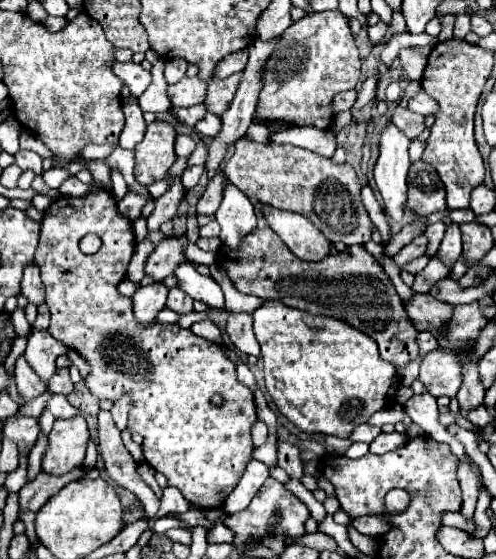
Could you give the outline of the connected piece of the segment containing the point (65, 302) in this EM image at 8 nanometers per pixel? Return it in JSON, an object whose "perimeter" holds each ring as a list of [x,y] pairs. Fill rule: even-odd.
{"perimeter":[[[91,183],[93,185],[93,191],[85,197],[73,197],[71,199],[71,207],[69,207],[69,197],[57,197],[49,209],[45,211],[45,217],[41,221],[41,239],[39,239],[39,247],[35,251],[35,263],[37,267],[41,269],[41,279],[47,287],[47,307],[51,311],[51,325],[49,325],[49,333],[63,341],[67,347],[79,351],[79,355],[91,365],[91,375],[89,379],[85,381],[87,387],[91,389],[91,393],[99,399],[119,399],[123,393],[131,393],[133,395],[133,407],[129,411],[129,431],[131,433],[139,433],[143,437],[143,455],[145,455],[145,461],[159,473],[163,473],[167,477],[167,483],[177,487],[183,497],[193,503],[193,505],[199,505],[203,509],[217,509],[217,507],[223,507],[223,501],[225,497],[233,491],[233,487],[237,485],[237,481],[241,479],[243,471],[245,471],[245,465],[251,461],[251,451],[253,451],[253,443],[251,443],[251,427],[253,423],[257,421],[257,413],[255,413],[255,403],[253,403],[253,393],[241,385],[237,381],[237,363],[229,359],[227,355],[227,347],[225,345],[217,345],[205,337],[199,337],[195,335],[191,329],[181,329],[179,325],[161,325],[161,323],[151,323],[151,325],[139,325],[135,319],[133,319],[133,303],[131,303],[131,297],[121,297],[117,293],[117,283],[125,277],[127,273],[127,265],[129,265],[129,259],[135,251],[135,235],[133,235],[133,227],[127,223],[127,219],[123,219],[119,213],[117,213],[117,203],[113,199],[113,195],[109,191],[103,191],[97,183]],[[87,233],[97,233],[103,241],[101,249],[93,255],[85,255],[81,249],[79,249],[79,239],[85,237]],[[213,395],[221,395],[223,397],[223,403],[221,405],[213,405],[211,403],[211,397]]]}

